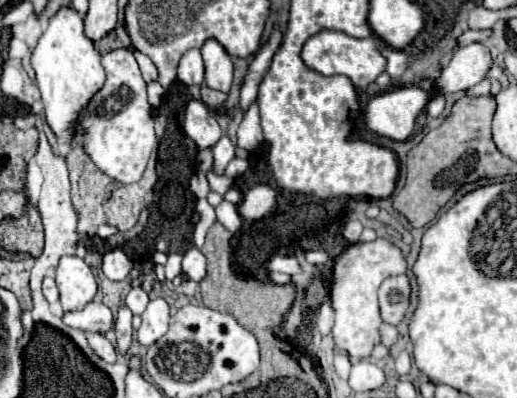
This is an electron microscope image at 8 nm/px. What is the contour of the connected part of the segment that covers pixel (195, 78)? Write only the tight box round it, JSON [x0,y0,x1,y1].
[178,49,204,85]

